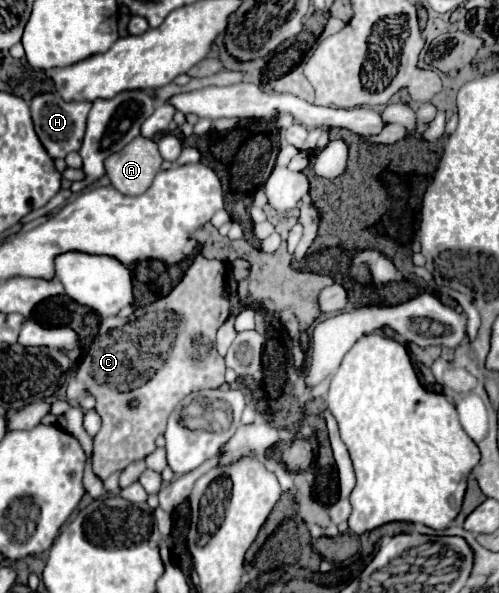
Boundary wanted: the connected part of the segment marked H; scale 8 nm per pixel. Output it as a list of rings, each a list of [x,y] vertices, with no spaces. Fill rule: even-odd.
[[[36,92],[30,100],[30,112],[32,112],[32,122],[36,128],[36,134],[40,138],[40,142],[44,144],[46,152],[52,158],[64,158],[68,152],[74,152],[80,148],[82,138],[84,138],[84,130],[86,130],[86,116],[92,108],[92,102],[88,100],[80,100],[80,102],[66,102],[60,100],[58,94],[54,92]]]

